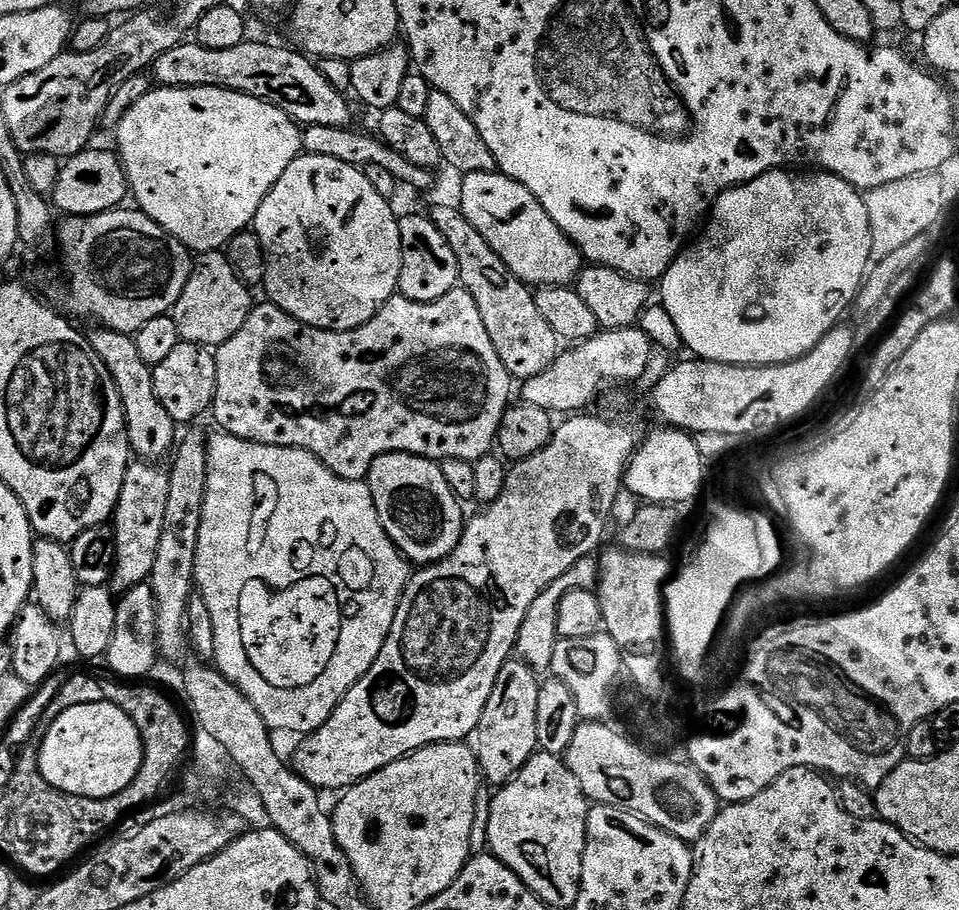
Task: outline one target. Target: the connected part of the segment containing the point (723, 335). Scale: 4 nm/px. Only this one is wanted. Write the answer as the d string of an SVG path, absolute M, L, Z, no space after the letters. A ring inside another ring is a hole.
M777 170L774 172L767 172L758 178L754 178L750 182L739 184L736 188L726 190L716 199L715 204L712 205L712 211L707 217L706 223L703 225L702 233L703 232L704 237L701 238L700 244L696 244L697 242L689 243L684 251L680 253L680 257L668 267L666 274L659 281L658 287L660 287L660 292L658 288L658 296L664 308L670 310L670 318L674 318L674 326L678 326L678 334L682 334L682 338L684 339L684 348L687 349L687 351L692 351L689 353L691 353L693 357L702 360L713 360L719 364L759 366L761 364L785 364L791 360L802 358L807 352L814 350L814 346L818 346L820 339L822 339L830 329L837 327L837 325L841 323L840 315L842 315L847 308L851 309L853 307L856 297L859 296L860 290L864 286L865 279L870 271L870 265L873 263L872 239L870 238L870 214L866 214L866 202L864 201L861 189L850 186L850 182L838 178L832 172L825 172L823 170Z

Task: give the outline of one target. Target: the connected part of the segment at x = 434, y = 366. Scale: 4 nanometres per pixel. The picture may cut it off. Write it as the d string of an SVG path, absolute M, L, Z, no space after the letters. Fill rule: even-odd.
M457 286L454 290L450 290L450 294L438 298L434 302L414 302L413 300L407 300L405 296L399 294L391 296L378 310L378 314L374 318L370 318L370 322L366 322L354 330L346 330L345 332L331 332L325 328L315 328L309 324L303 324L302 321L296 320L291 316L289 312L283 312L278 305L271 302L263 303L264 304L257 303L246 318L246 322L242 322L242 330L238 330L238 334L234 334L234 338L230 338L227 342L221 344L214 352L216 358L216 393L212 399L210 412L211 415L216 415L216 424L220 427L217 429L219 429L221 433L233 436L239 440L249 440L255 444L278 446L279 448L301 448L310 454L314 454L334 474L338 474L347 480L364 480L368 475L370 466L374 462L374 458L378 458L382 454L390 454L391 452L405 452L406 454L414 454L415 456L425 456L426 459L435 460L437 462L443 462L445 460L470 460L477 462L493 451L494 445L496 444L496 435L500 429L500 423L502 422L504 413L507 412L510 407L508 395L512 392L514 381L510 373L506 370L506 366L502 364L502 358L498 356L498 350L494 348L494 342L490 340L490 334L486 332L486 325L482 322L482 314L478 312L478 302L474 302L474 298L470 298L470 294L463 286Z

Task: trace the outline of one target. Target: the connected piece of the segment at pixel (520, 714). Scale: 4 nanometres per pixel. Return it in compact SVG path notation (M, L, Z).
M509 658L502 666L498 682L490 694L490 702L486 702L486 710L482 710L482 718L474 733L480 770L489 785L509 784L526 766L529 758L536 755L540 746L538 700L541 683L541 677L524 660Z

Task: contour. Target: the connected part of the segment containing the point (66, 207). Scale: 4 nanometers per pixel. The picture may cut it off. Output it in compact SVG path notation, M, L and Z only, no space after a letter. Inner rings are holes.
M89 147L77 156L69 156L61 163L58 186L54 186L50 197L57 213L64 212L65 217L97 216L99 212L111 212L125 203L130 189L119 155L115 151L103 152L96 147Z

